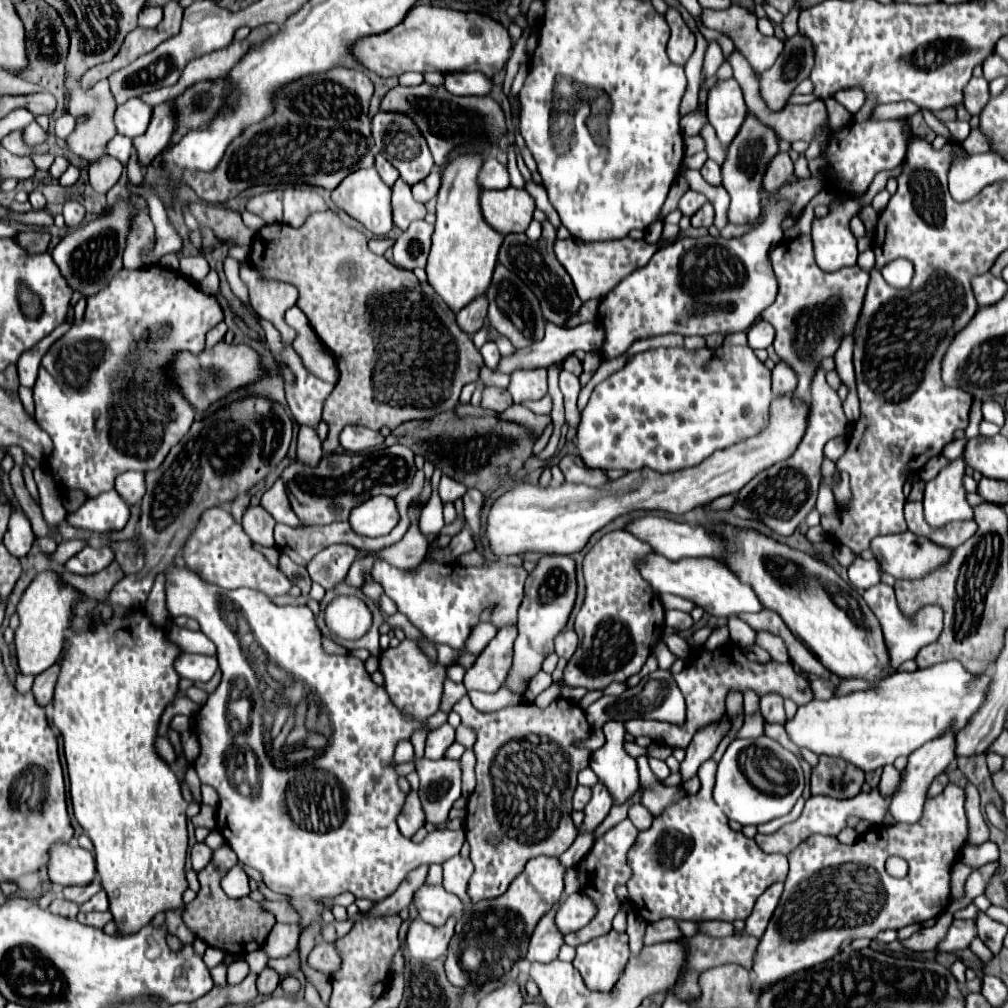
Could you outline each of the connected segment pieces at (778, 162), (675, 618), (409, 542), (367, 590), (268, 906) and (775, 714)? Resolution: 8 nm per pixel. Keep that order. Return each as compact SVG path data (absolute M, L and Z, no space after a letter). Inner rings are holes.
M779 151L775 157L773 157L773 163L769 163L767 171L765 171L765 179L763 179L763 187L767 191L777 191L781 189L789 177L793 175L793 161L787 153Z
M665 611L665 625L685 631L693 627L693 619L689 613L683 613L683 611Z
M411 523L409 525L409 531L405 533L405 537L391 545L391 547L385 547L381 551L373 551L373 553L367 553L367 555L373 555L377 561L387 561L387 563L393 563L393 567L403 567L403 569L413 569L421 563L421 559L425 557L425 547L427 547L427 539L425 535L419 531L417 523Z
M371 579L369 583L365 583L365 585L361 587L361 591L363 591L363 595L365 595L365 597L373 599L375 603L379 603L379 597L383 595L383 587L381 587L375 579Z
M261 901L261 907L265 907L265 911L269 911L269 913L273 913L279 923L299 923L297 911L293 911L293 907L285 901Z
M763 695L761 697L761 713L767 723L783 723L785 721L783 697L781 695Z

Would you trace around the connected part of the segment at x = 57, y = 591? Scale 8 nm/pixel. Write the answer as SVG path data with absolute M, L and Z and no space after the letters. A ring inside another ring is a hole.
M43 571L31 581L17 607L21 625L15 633L15 645L17 645L17 661L21 673L39 675L57 661L63 649L63 633L69 627L73 619L73 609L81 599L83 593L63 583L61 577L53 571Z

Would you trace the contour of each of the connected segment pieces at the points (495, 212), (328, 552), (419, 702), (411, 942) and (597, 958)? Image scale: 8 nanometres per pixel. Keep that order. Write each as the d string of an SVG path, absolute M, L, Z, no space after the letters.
M507 187L501 191L485 189L481 193L481 209L485 221L503 235L523 233L533 219L535 199L525 189L515 187Z
M349 545L327 547L325 551L317 553L309 561L309 565L307 565L309 577L313 583L319 583L325 591L329 591L335 585L343 583L349 567L359 559L359 555L361 555L361 551L357 551L355 547L349 547Z
M411 639L399 643L399 647L387 647L381 651L379 671L385 677L385 691L397 703L397 709L403 715L413 715L413 719L427 719L429 715L437 713L441 695L443 695L443 681L445 681L445 667L441 663L429 663L425 655L421 655L421 647Z
M455 917L447 919L445 925L433 927L421 919L415 919L409 927L407 935L407 945L409 953L415 959L437 959L443 953L447 953L447 945L453 937L453 927L455 927Z
M609 931L603 937L579 945L573 965L591 991L611 991L617 983L617 977L621 977L621 973L625 971L627 961L627 935Z

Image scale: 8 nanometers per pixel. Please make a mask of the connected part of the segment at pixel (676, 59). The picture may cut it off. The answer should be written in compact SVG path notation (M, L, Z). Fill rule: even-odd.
M669 7L667 15L665 15L669 27L671 27L671 39L667 43L667 55L673 63L677 65L685 65L687 59L691 57L693 49L695 49L695 35L691 33L691 29L685 25L683 17L679 15L677 9Z

